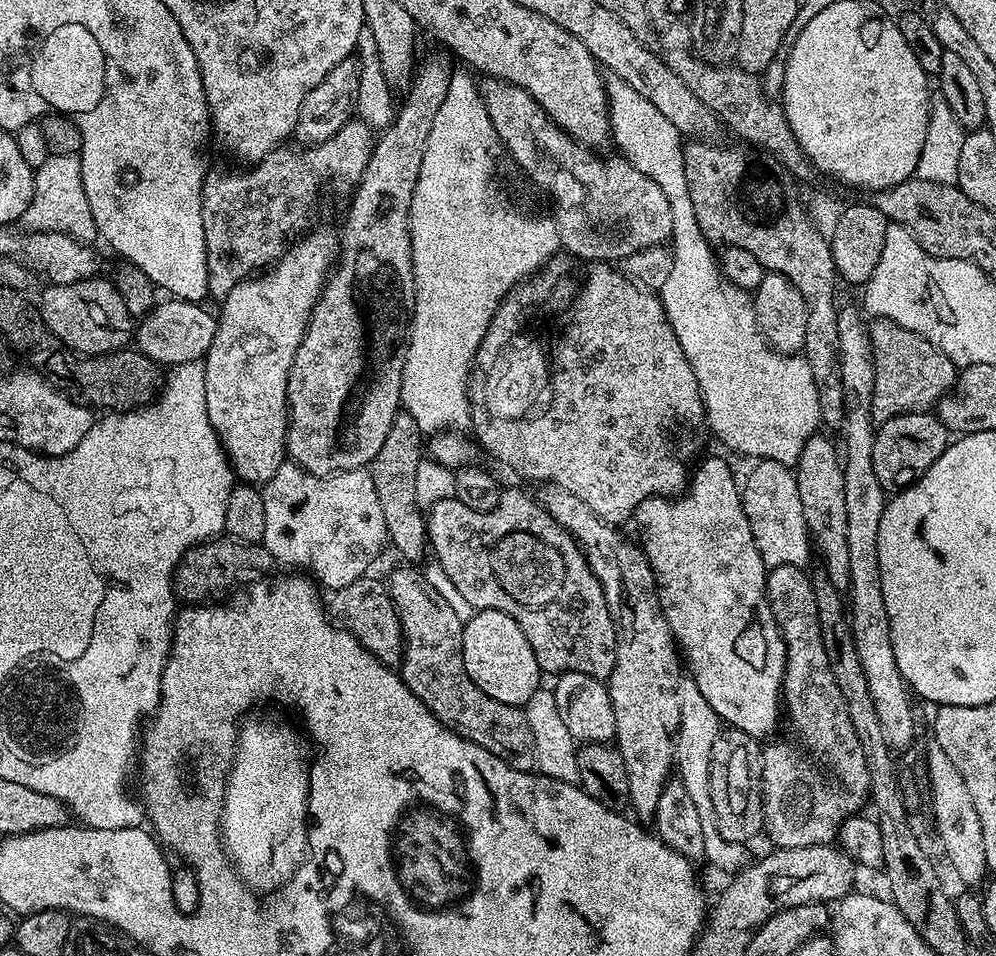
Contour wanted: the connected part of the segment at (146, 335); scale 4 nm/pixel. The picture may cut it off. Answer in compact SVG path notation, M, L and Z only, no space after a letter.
M161 299L135 325L135 347L143 356L161 366L203 361L210 350L210 342L214 342L217 322L217 317L213 313L211 316L204 307L203 303L192 304L188 300Z

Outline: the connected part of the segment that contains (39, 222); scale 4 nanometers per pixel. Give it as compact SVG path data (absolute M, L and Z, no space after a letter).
M79 155L53 156L35 169L32 181L32 201L20 215L19 227L26 232L67 232L76 240L92 242L98 233L94 214L90 214L90 202L86 202L86 186L82 186L82 166Z

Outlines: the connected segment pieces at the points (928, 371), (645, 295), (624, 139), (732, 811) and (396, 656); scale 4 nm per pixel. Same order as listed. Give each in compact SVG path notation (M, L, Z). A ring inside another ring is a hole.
M873 319L868 324L872 343L874 366L874 390L872 411L881 417L894 416L898 412L923 412L939 404L942 397L956 383L958 366L938 346L926 338L898 326L893 320Z
M531 278L513 288L510 299L496 311L488 333L472 359L468 378L471 431L476 432L475 443L481 449L492 448L492 456L498 463L535 482L560 484L562 490L570 490L574 498L582 498L594 514L609 522L621 522L627 516L629 519L637 506L651 496L679 496L688 487L690 469L700 448L700 431L704 432L706 428L698 378L694 378L694 370L684 356L663 304L651 291L641 290L631 281L623 287L621 298L622 306L632 309L632 316L636 316L636 320L632 320L632 324L636 324L636 328L632 328L632 368L620 372L624 380L620 380L620 376L612 376L612 380L608 380L608 376L604 376L604 380L580 380L584 368L566 366L566 378L555 380L556 404L552 404L552 412L548 412L544 420L528 424L528 428L516 428L516 424L512 424L516 416L524 416L524 412L536 404L536 396L540 396L540 388L544 388L544 373L550 368L540 360L540 348L536 348L532 340L524 340L524 336L512 340L512 328L516 328L520 316L528 316L537 305L548 308L548 282Z
M609 75L605 81L605 88L608 94L608 117L611 119L613 143L617 144L617 151L630 161L636 170L646 175L652 182L657 182L658 188L662 190L662 194L666 195L667 201L670 202L671 228L676 226L676 212L680 212L680 208L684 208L684 212L688 212L688 216L692 216L695 220L694 206L691 205L690 190L687 189L685 178L684 152L682 147L682 138L672 122L667 121L665 117L657 110L656 106L651 105L646 98L638 94L632 86L623 82L614 75Z
M725 727L718 738L714 738L714 750L710 750L710 798L714 802L718 834L722 834L722 838L732 844L747 845L747 840L764 832L764 795L760 781L763 765L762 744L757 737L737 728Z
M365 574L360 579L350 582L350 586L342 586L331 593L332 601L327 601L326 608L331 619L339 627L348 629L353 636L370 650L382 663L389 666L399 665L404 658L404 635L400 629L400 619L388 594L385 581L371 580Z

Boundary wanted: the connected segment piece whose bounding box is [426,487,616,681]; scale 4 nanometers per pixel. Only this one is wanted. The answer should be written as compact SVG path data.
M505 487L501 491L498 504L492 510L485 512L470 510L470 506L462 506L462 502L458 502L455 496L434 502L426 512L427 543L430 545L430 552L436 555L433 556L435 563L440 564L442 570L446 570L450 582L454 582L456 589L462 593L462 598L466 598L466 602L470 602L470 606L474 610L481 608L498 610L502 614L510 614L510 618L514 618L514 622L518 622L518 626L522 626L522 634L526 634L526 642L530 642L530 650L534 650L534 658L538 662L541 673L577 672L578 674L590 674L590 678L607 681L609 674L614 670L616 661L616 627L610 618L610 610L606 606L606 594L602 594L602 586L590 570L588 559L584 557L576 539L529 493L528 496L516 488Z

